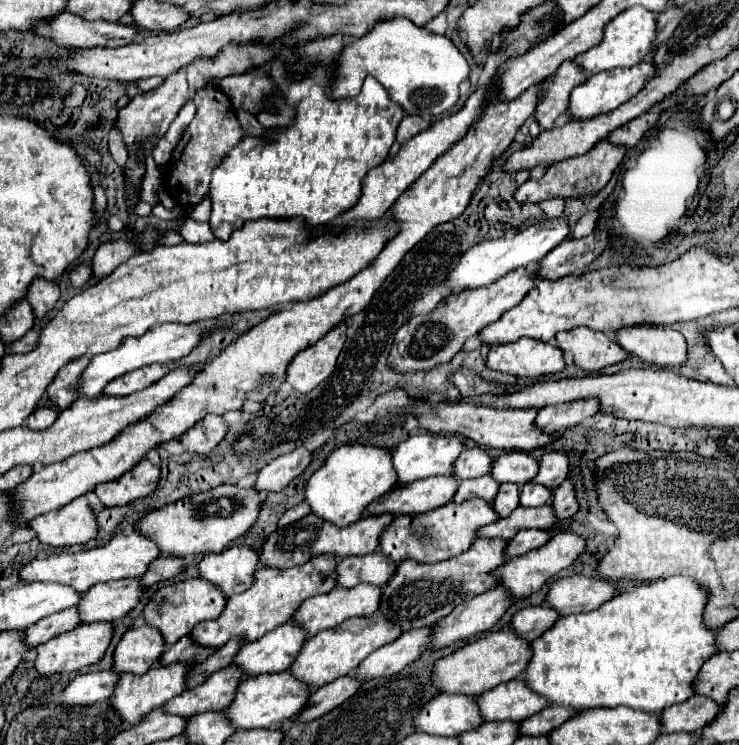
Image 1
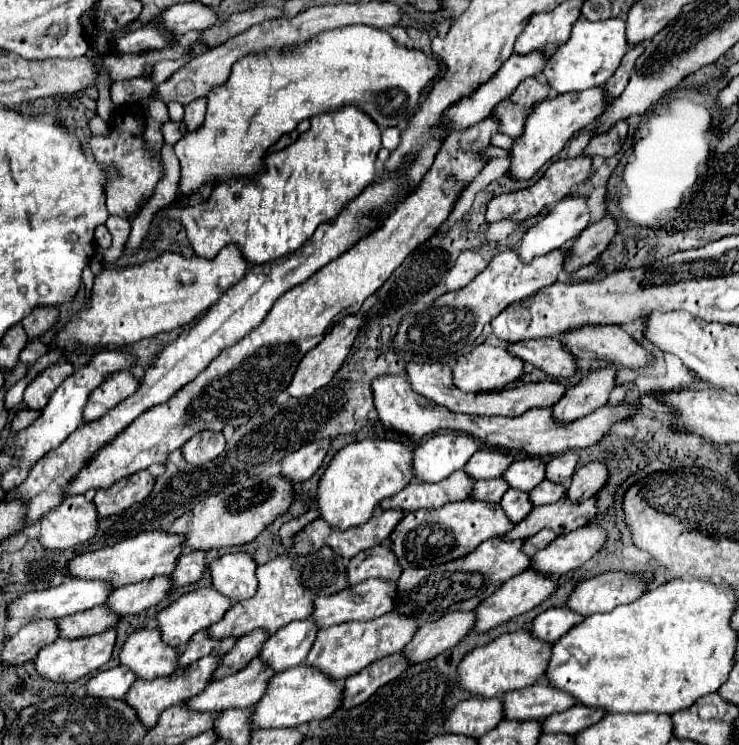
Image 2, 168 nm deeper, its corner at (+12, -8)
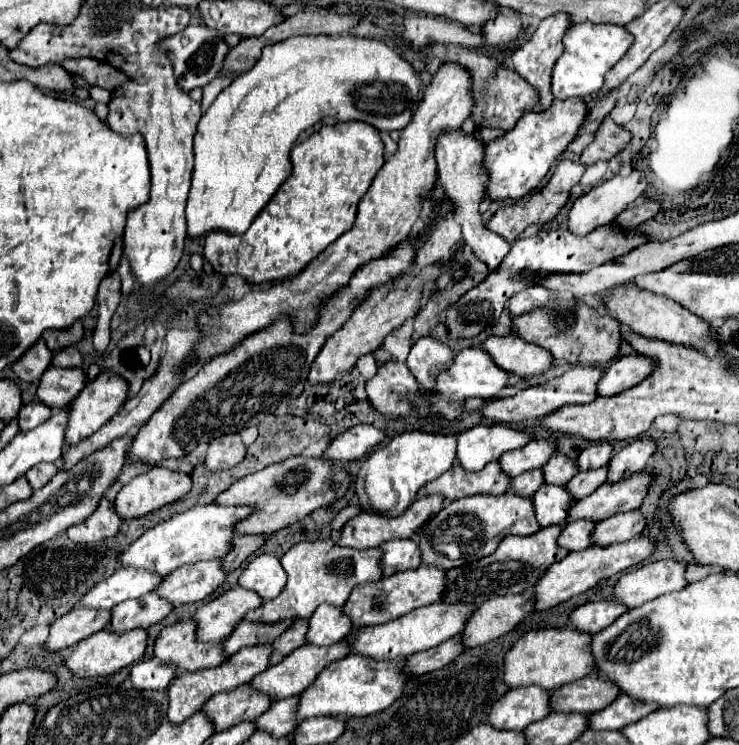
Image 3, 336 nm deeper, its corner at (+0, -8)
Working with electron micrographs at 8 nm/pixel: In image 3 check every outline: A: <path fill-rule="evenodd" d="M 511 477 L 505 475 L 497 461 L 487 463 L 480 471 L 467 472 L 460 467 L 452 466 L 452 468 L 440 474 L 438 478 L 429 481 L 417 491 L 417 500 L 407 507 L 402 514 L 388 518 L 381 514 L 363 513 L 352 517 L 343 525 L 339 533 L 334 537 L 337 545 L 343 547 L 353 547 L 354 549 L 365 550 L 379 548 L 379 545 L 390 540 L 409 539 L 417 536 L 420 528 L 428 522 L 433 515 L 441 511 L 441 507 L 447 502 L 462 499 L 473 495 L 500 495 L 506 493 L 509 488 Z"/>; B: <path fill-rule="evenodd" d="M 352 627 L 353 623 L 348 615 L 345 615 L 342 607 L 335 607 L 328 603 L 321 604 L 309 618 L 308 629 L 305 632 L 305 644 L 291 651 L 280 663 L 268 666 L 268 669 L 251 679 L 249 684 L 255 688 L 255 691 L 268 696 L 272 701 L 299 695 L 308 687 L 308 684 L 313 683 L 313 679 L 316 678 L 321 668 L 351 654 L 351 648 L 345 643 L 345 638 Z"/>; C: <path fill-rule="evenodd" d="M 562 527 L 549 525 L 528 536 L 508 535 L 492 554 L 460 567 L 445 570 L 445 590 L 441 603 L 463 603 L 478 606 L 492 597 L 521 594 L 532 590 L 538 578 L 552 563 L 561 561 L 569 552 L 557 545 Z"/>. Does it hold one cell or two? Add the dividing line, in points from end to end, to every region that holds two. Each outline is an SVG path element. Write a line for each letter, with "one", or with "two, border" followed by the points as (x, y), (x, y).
A: two, border (418, 497), (438, 494), (446, 502)
B: two, border (344, 640), (342, 639), (328, 645), (305, 645)
C: one

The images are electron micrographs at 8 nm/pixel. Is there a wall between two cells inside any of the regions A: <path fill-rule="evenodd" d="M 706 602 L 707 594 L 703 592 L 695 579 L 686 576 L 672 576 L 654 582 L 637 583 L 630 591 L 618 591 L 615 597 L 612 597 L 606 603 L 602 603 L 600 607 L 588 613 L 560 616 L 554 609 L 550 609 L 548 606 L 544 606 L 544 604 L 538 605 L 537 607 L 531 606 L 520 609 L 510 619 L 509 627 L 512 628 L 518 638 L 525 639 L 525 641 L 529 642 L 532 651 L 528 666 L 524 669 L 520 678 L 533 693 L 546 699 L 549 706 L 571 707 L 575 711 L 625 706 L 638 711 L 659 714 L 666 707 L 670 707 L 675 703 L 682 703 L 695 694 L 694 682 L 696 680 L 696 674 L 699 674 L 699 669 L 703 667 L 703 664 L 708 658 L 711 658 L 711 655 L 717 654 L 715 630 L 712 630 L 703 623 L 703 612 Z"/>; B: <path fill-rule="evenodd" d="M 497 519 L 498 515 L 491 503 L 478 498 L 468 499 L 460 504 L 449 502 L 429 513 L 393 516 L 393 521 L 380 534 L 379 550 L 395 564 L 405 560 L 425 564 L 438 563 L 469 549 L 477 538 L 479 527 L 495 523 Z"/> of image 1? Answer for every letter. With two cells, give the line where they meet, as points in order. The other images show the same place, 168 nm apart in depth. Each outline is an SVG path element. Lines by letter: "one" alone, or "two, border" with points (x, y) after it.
A: two, border (561, 616), (538, 637), (529, 642)
B: one

